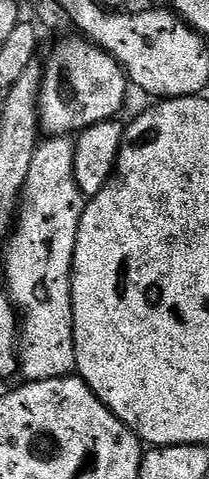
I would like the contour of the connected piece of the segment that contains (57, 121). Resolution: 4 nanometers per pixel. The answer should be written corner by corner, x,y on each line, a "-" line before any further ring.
84,38
65,40
53,52
45,82
41,84
41,130
52,136
69,136
120,117
131,85
124,70
102,48

